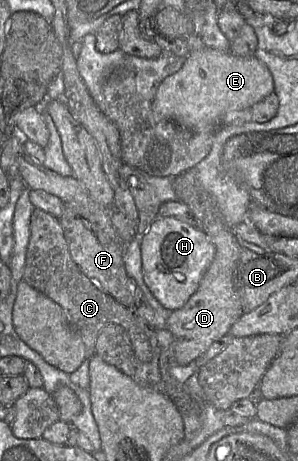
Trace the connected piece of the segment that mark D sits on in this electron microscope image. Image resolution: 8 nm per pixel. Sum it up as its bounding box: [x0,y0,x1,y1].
[166,170,244,366]

